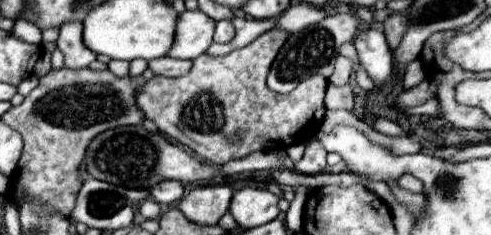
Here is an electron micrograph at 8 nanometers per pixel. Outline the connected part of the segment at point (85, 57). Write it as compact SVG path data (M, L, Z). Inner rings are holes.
M65 21L61 25L57 47L65 55L67 69L83 69L97 57L95 53L85 49L81 33L83 33L83 25L79 21Z

